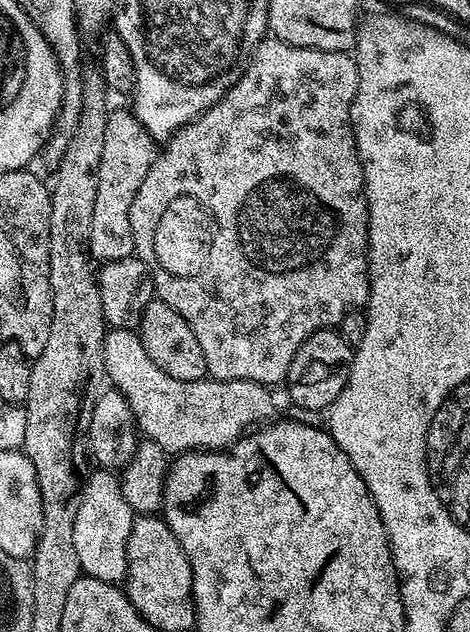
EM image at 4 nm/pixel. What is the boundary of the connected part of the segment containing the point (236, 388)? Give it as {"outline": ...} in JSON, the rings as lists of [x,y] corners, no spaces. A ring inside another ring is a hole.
{"outline":[[[109,328],[104,334],[104,372],[111,388],[121,393],[128,406],[132,408],[132,420],[139,432],[145,438],[158,443],[169,455],[179,455],[189,451],[220,451],[231,446],[245,432],[244,427],[269,420],[275,410],[272,405],[270,389],[256,381],[183,381],[166,375],[146,355],[140,342],[139,332],[131,329]]]}

